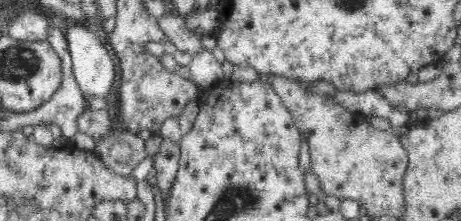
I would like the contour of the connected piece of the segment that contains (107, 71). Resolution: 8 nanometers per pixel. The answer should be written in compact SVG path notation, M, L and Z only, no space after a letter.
M82 22L64 25L76 83L86 95L105 99L114 85L114 62L103 43L103 36L83 27Z

